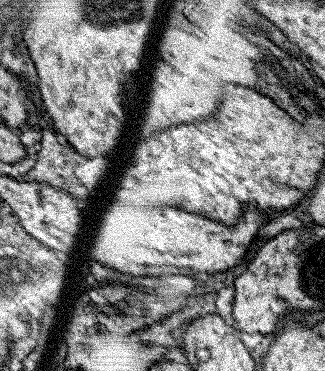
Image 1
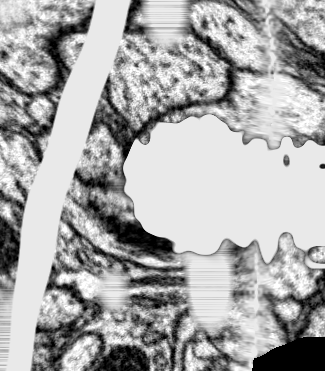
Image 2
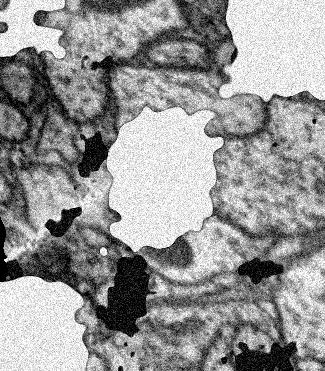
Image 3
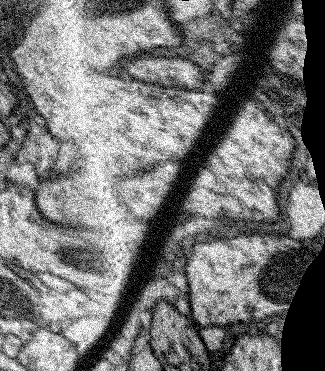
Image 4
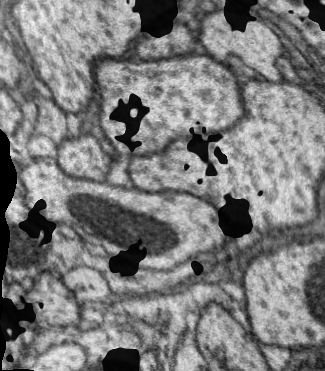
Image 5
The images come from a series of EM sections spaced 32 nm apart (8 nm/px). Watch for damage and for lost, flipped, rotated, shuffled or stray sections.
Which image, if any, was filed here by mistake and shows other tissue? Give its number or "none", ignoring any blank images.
none

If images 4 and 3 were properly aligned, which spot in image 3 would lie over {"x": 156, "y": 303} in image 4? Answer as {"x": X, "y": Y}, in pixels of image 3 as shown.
{"x": 242, "y": 323}

